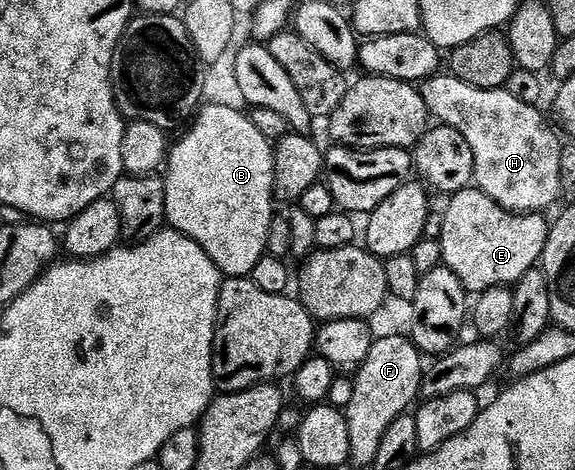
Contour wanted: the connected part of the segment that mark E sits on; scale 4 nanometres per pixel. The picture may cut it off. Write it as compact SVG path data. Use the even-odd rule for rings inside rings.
M476 187L461 189L449 201L450 206L442 217L442 260L455 273L456 278L460 279L467 294L479 295L488 288L513 286L527 271L541 262L550 231L550 225L542 213L510 213L492 199L488 199L488 195L484 195Z

